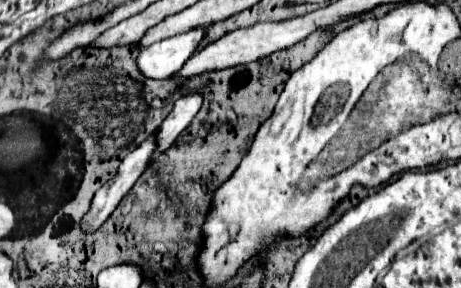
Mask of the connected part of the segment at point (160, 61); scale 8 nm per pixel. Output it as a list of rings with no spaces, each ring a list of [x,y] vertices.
[[[196,28],[194,32],[166,38],[160,40],[158,44],[152,44],[150,48],[142,48],[136,58],[140,74],[152,80],[162,80],[172,76],[194,54],[196,46],[204,38],[204,32],[206,28]]]

